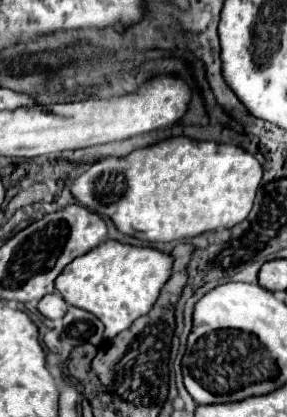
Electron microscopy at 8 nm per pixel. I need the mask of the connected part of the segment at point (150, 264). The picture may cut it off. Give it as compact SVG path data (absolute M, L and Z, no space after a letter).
M105 241L95 247L95 251L81 255L75 259L75 263L69 263L63 269L57 279L57 291L69 305L99 317L99 321L105 325L103 339L109 341L151 309L169 275L171 255L151 247L133 247L117 241Z

